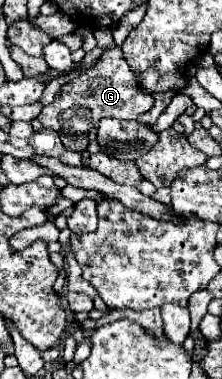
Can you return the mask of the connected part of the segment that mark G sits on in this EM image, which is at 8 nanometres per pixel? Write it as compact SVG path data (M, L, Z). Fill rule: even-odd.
M98 27L98 29L94 29L94 37L96 37L98 45L102 49L106 49L104 55L100 57L100 61L94 67L80 73L78 83L74 83L74 77L68 79L60 87L60 99L54 101L52 105L46 105L42 109L42 113L38 115L38 121L42 123L42 127L56 131L60 135L64 147L74 153L82 153L88 147L88 143L96 139L100 119L116 117L116 119L124 119L124 121L142 123L140 115L150 111L154 105L152 95L144 93L136 85L134 75L130 73L130 67L122 57L120 47L112 39L112 31L108 27L106 29Z

